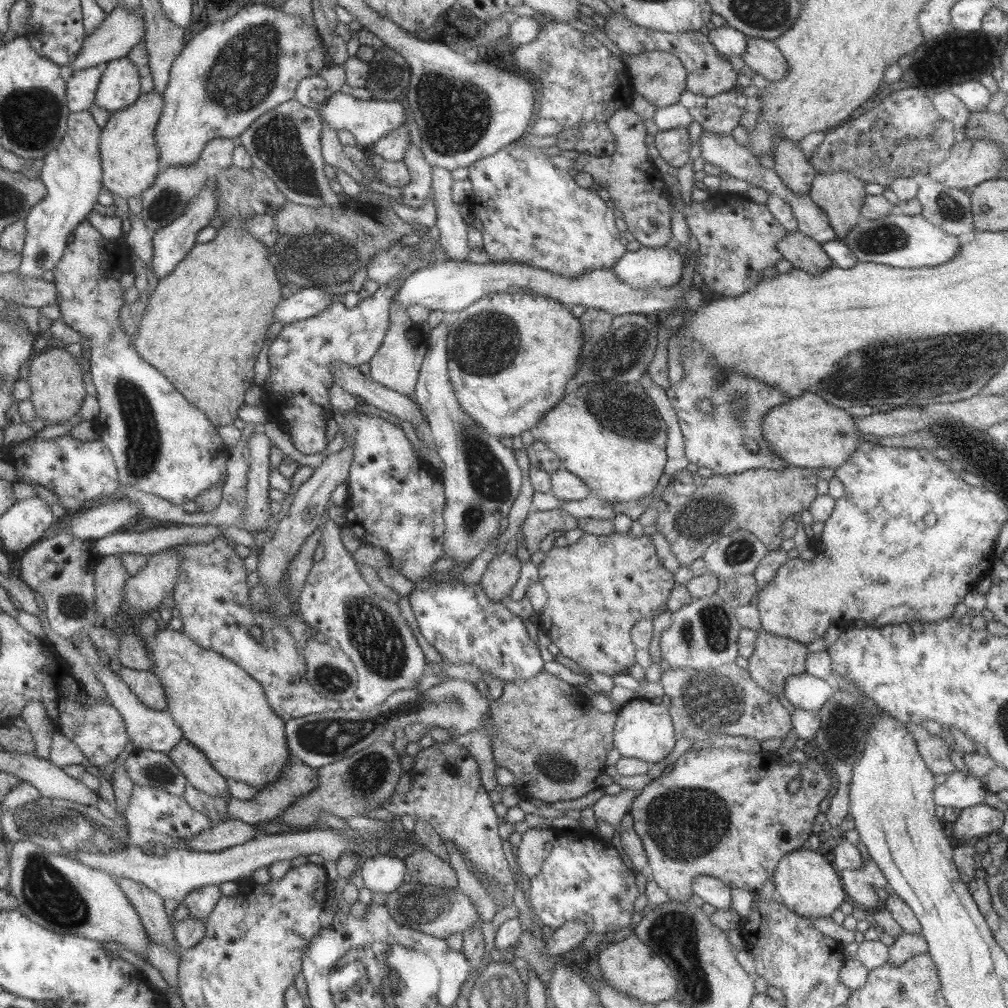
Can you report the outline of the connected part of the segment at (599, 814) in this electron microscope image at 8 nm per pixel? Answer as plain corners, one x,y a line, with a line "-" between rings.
622,790
620,794
603,797
597,799
592,805
591,810
595,820
598,823
610,825
614,830
618,830
621,819
627,813
627,807
632,804
632,800
636,798
635,792
631,790

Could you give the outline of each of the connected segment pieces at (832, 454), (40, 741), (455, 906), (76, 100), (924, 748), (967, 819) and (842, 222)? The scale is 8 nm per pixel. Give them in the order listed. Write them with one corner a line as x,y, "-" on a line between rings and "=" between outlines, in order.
803,392
773,407
761,421
766,446
787,464
799,468
831,468
841,466
859,444
855,418
848,410
825,402
817,393
=
38,700
26,702
21,710
20,717
25,723
25,729
33,736
33,743
35,743
33,754
36,757
47,759
51,733
54,728
53,722
47,718
41,702
=
415,876
408,883
401,882
397,890
389,893
384,905
396,924
437,939
446,940
451,934
462,934
467,928
480,922
470,898
458,887
439,888
431,884
422,884
=
104,64
75,70
65,76
66,106
71,112
88,110
94,104
95,91
=
903,723
907,732
911,733
911,738
915,741
915,747
923,759
927,768
933,775
949,775
955,771
951,764
950,748
951,743
947,738
930,734
919,724
=
984,803
965,809
955,822
953,822
950,839
959,844
958,840
972,837
982,838
985,835
995,833
1004,824
1004,808
987,806
=
849,171
817,172
807,193
828,216
837,239
845,240
847,232
862,219
865,185

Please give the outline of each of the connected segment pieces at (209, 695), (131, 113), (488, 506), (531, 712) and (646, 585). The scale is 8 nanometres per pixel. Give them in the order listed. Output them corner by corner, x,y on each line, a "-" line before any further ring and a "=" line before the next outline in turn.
160,625
150,636
140,632
136,636
141,637
147,649
147,655
151,657
151,672
157,675
163,687
163,695
167,700
165,709
173,722
183,731
183,738
169,752
166,752
166,755
188,784
207,797
223,799
226,802
230,796
227,778
244,782
256,791
277,781
279,772
283,770
283,766
287,764
292,754
285,743
283,719
271,711
265,699
263,687
237,664
223,658
220,653
201,648
181,631
=
157,90
141,92
137,101
123,110
112,112
101,129
99,158
101,162
103,190
117,194
119,198
140,196
143,189
153,184
162,165
155,144
155,125
163,110
162,94
=
441,322
427,336
414,401
425,414
433,438
431,448
441,468
445,497
442,510
445,524
443,556
451,558
457,566
479,556
481,550
499,534
499,522
507,516
519,492
521,471
512,450
486,434
459,406
448,380
446,337
449,328
449,322
=
539,670
531,678
503,681
501,695
489,705
489,716
495,729
491,732
490,746
494,763
512,772
515,788
523,797
531,796
549,804
577,799
596,789
594,780
604,771
605,760
613,751
616,712
601,712
589,701
577,687
545,670
=
583,532
574,543
552,547
537,566
538,582
547,592
545,607
537,612
534,620
543,639
558,648
558,654
576,662
587,673
601,672
607,676
625,674
635,664
635,647
631,642
630,630
641,619
652,619
666,610
666,600
675,586
671,572
657,561
650,535
638,538
625,532
595,535

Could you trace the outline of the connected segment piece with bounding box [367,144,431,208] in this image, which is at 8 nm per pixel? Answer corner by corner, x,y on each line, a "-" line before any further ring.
409,144
404,154
405,166
410,178
406,186
388,186
379,182
367,182
373,192
384,193
405,206
419,208
431,193
431,165
424,158
421,149

